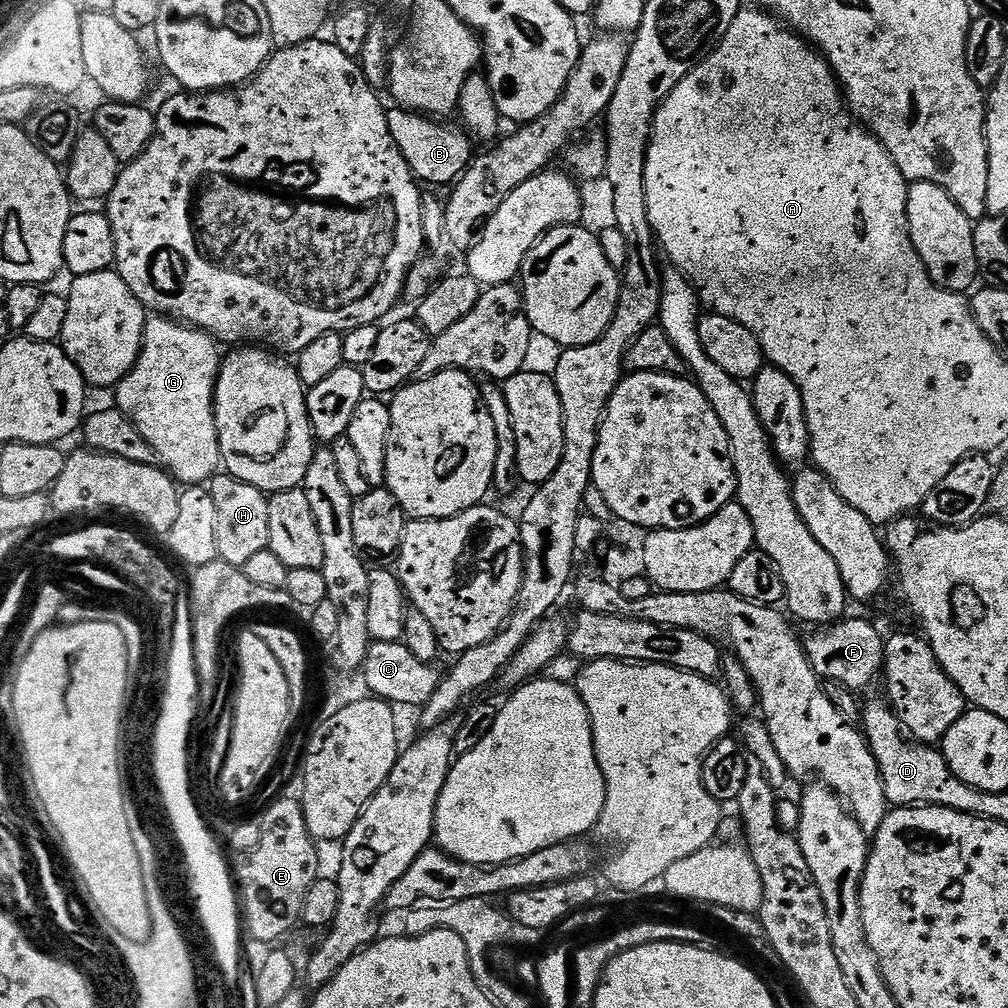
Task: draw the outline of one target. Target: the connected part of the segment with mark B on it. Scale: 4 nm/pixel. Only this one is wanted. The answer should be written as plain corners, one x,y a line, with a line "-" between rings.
396,106
393,109
388,112
390,134
417,181
425,185
426,183
451,185
459,181
474,159
473,141
459,127
447,128
444,125
447,123
410,112
407,108

